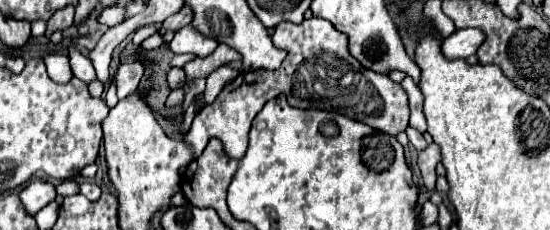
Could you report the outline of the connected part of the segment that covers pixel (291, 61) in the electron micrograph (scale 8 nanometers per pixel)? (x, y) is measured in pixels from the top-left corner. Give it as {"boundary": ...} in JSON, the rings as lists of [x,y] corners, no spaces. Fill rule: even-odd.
{"boundary":[[[312,17],[304,23],[282,23],[276,27],[272,41],[278,49],[286,51],[286,59],[274,71],[254,69],[240,73],[230,85],[222,89],[214,103],[206,105],[192,121],[190,131],[184,135],[186,145],[192,147],[194,157],[198,157],[210,137],[218,137],[224,145],[224,153],[232,159],[242,159],[248,147],[248,131],[256,113],[266,101],[286,95],[288,103],[298,109],[324,109],[332,113],[342,113],[350,119],[362,121],[378,131],[396,135],[408,125],[408,97],[406,91],[394,83],[388,75],[374,73],[362,67],[356,57],[350,57],[348,41],[344,33],[338,33],[334,25],[326,19]],[[316,79],[326,87],[326,95],[314,89]]]}

